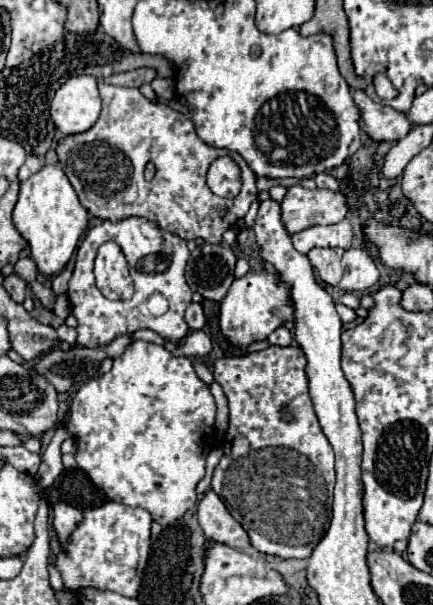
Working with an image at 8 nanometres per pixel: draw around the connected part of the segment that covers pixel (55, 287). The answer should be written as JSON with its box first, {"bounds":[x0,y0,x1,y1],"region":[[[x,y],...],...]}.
{"bounds":[51,269,72,295],"region":[[[65,269],[52,279],[51,288],[56,295],[67,292],[69,280],[72,277],[72,272]]]}

